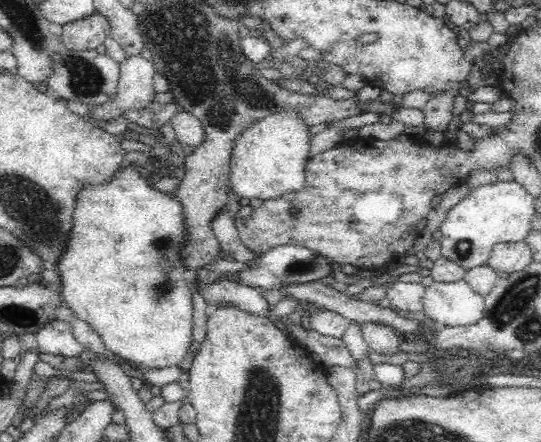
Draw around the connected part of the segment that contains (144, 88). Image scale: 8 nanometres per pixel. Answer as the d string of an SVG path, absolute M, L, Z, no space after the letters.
M140 54L136 55L126 55L125 60L119 64L119 80L117 83L118 96L114 102L105 104L106 107L94 107L92 112L88 115L95 117L97 119L110 119L112 117L118 116L118 110L122 108L140 108L140 106L146 106L146 104L151 102L151 97L153 96L153 79L157 76L157 68L151 60L146 60Z

